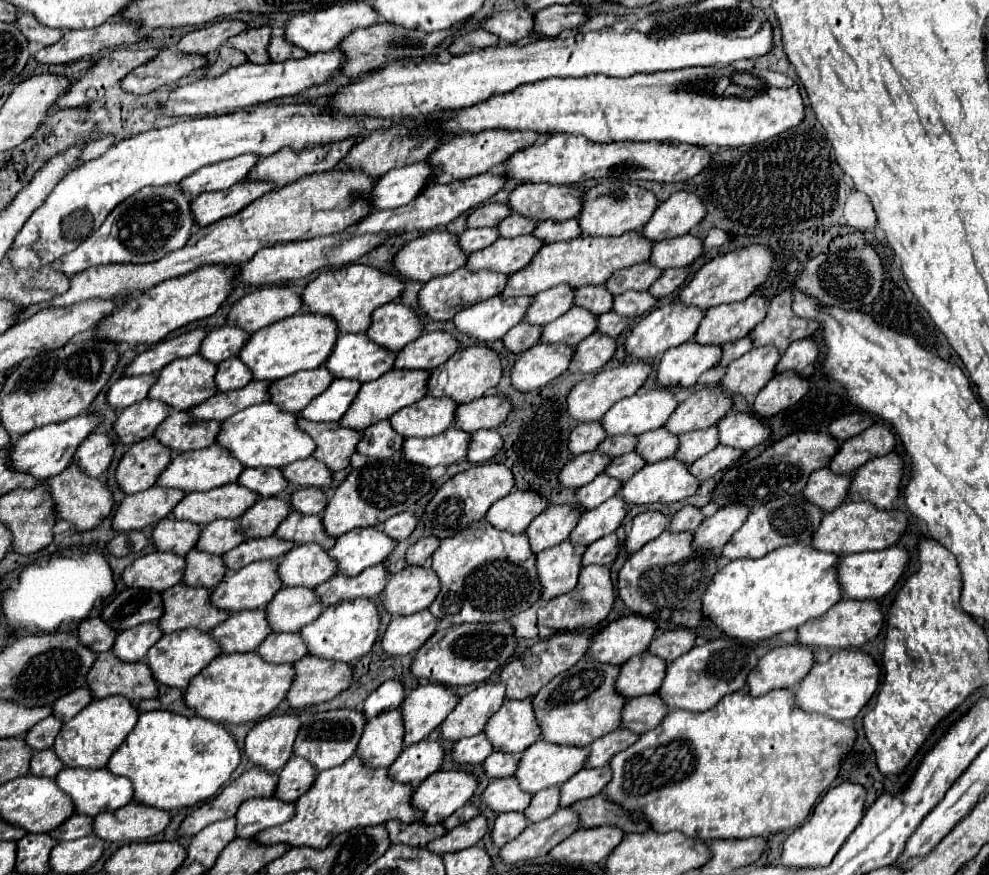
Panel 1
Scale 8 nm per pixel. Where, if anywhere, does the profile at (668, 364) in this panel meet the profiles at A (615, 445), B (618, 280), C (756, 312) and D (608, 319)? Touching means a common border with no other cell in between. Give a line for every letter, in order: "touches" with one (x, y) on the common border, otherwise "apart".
A: apart
B: apart
C: touches (706, 343)
D: apart

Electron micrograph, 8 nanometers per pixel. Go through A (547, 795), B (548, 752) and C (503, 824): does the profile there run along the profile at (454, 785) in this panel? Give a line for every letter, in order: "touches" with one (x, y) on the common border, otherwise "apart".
A: apart
B: apart
C: apart

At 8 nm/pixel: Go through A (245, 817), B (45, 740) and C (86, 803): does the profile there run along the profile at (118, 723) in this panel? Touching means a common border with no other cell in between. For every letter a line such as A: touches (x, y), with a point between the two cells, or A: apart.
A: apart
B: touches (57, 735)
C: touches (85, 767)

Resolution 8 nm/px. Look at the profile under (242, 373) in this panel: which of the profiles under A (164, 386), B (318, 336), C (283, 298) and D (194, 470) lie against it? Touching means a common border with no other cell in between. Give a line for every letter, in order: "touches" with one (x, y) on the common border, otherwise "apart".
A: touches (215, 380)
B: touches (246, 365)
C: apart
D: apart

